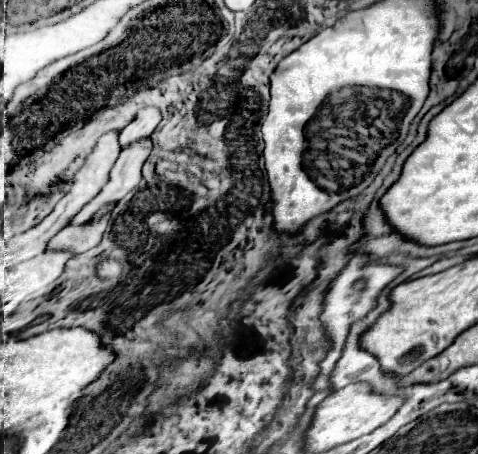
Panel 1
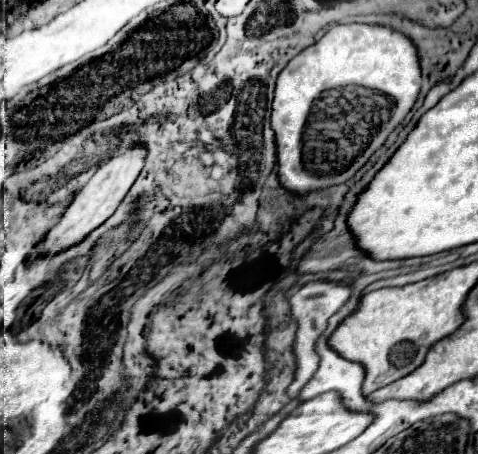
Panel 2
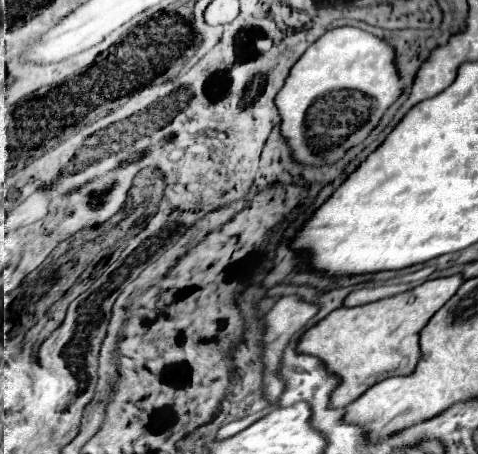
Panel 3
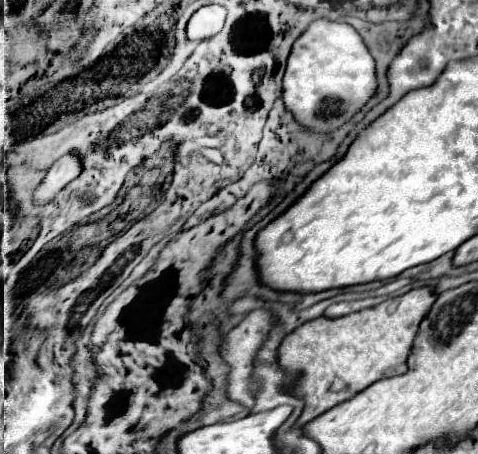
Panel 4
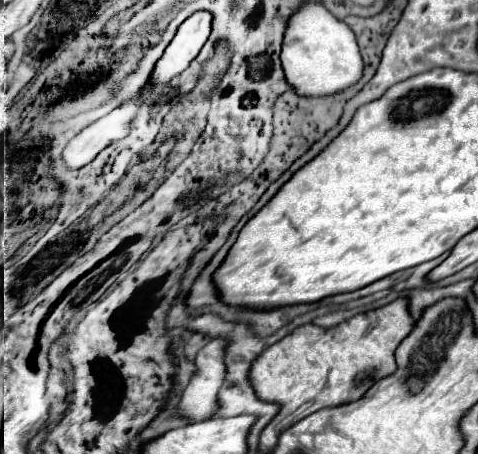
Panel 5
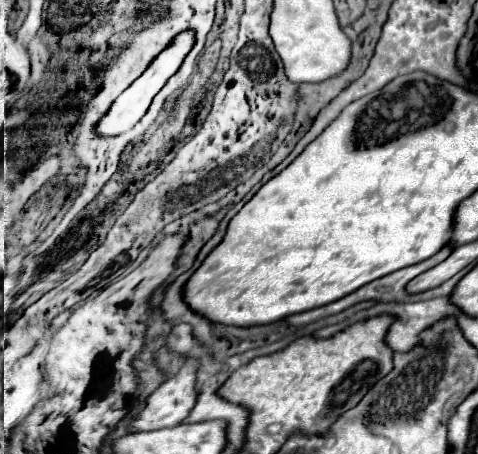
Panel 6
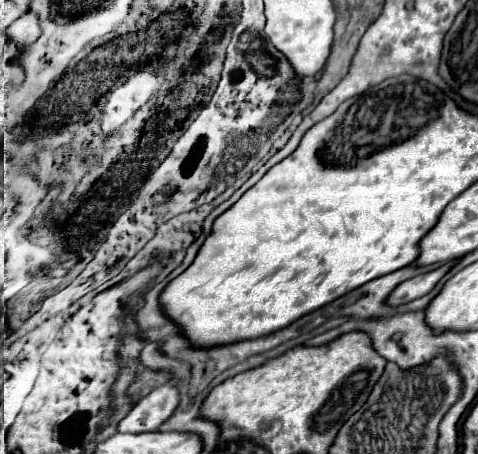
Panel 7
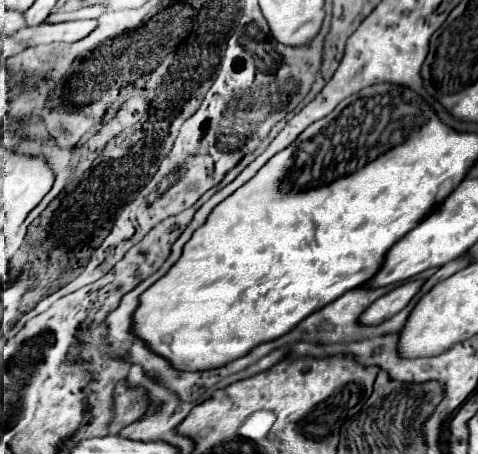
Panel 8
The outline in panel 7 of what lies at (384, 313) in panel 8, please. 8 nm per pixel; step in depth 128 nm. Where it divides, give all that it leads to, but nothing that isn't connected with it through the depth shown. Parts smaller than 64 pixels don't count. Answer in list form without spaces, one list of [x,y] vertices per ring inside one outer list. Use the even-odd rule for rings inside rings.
[[[450,260],[448,264],[432,270],[432,272],[424,272],[424,274],[418,274],[406,282],[402,282],[400,286],[396,286],[396,290],[388,296],[388,304],[390,306],[400,306],[404,302],[410,302],[414,298],[420,298],[424,294],[428,294],[436,284],[438,280],[456,264],[458,260]]]

